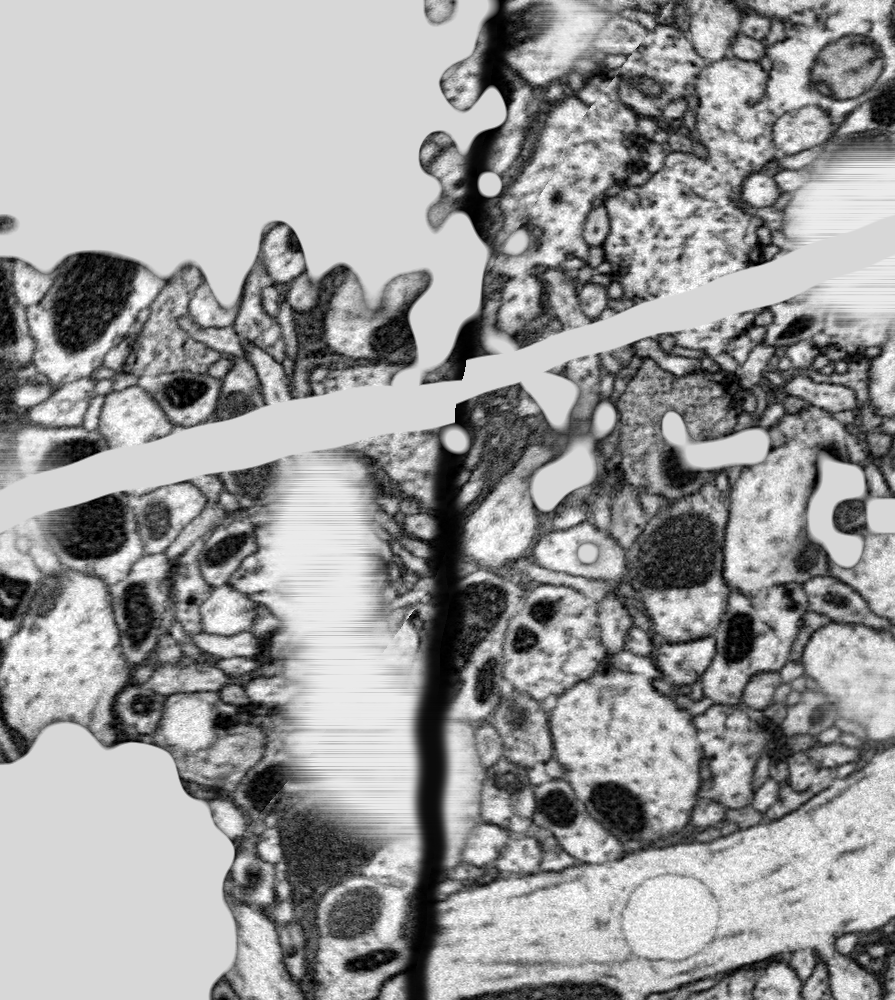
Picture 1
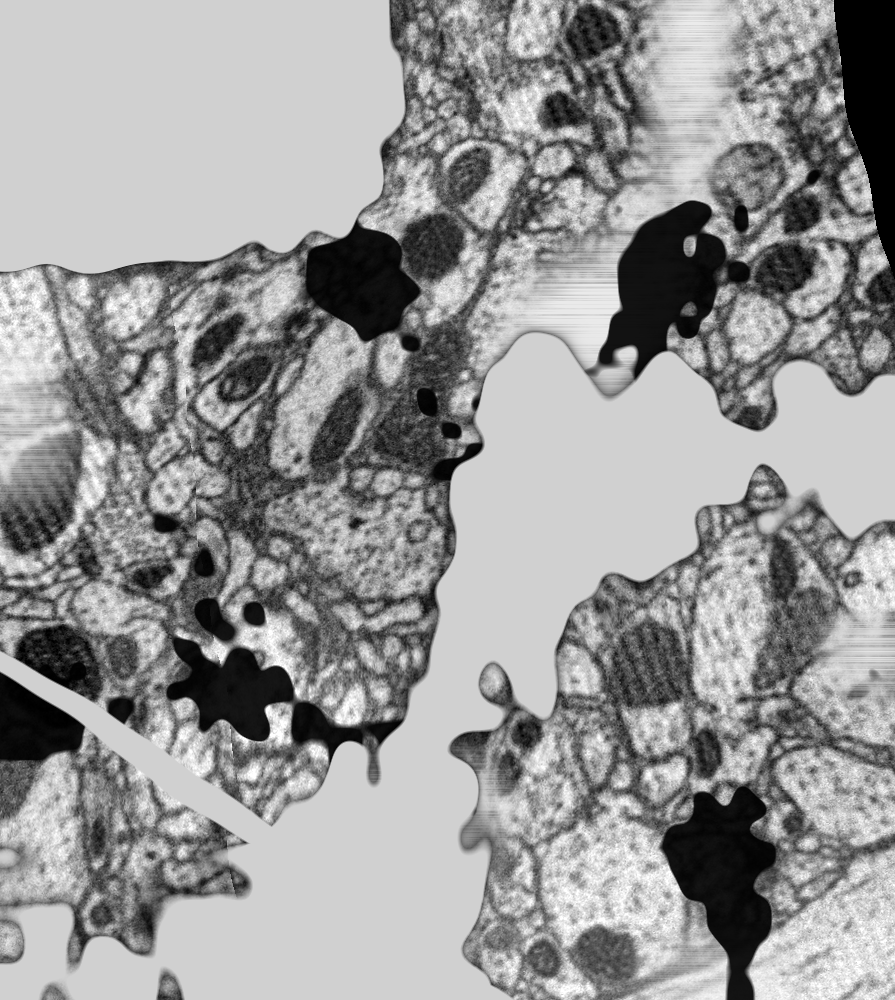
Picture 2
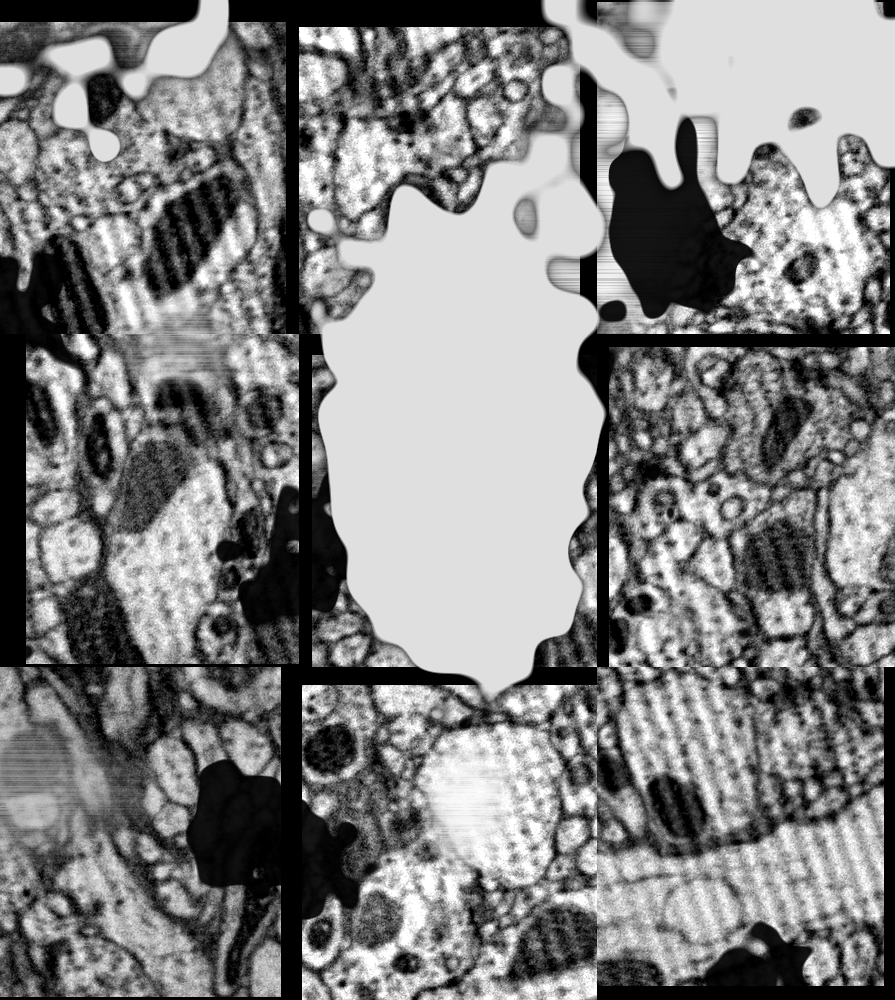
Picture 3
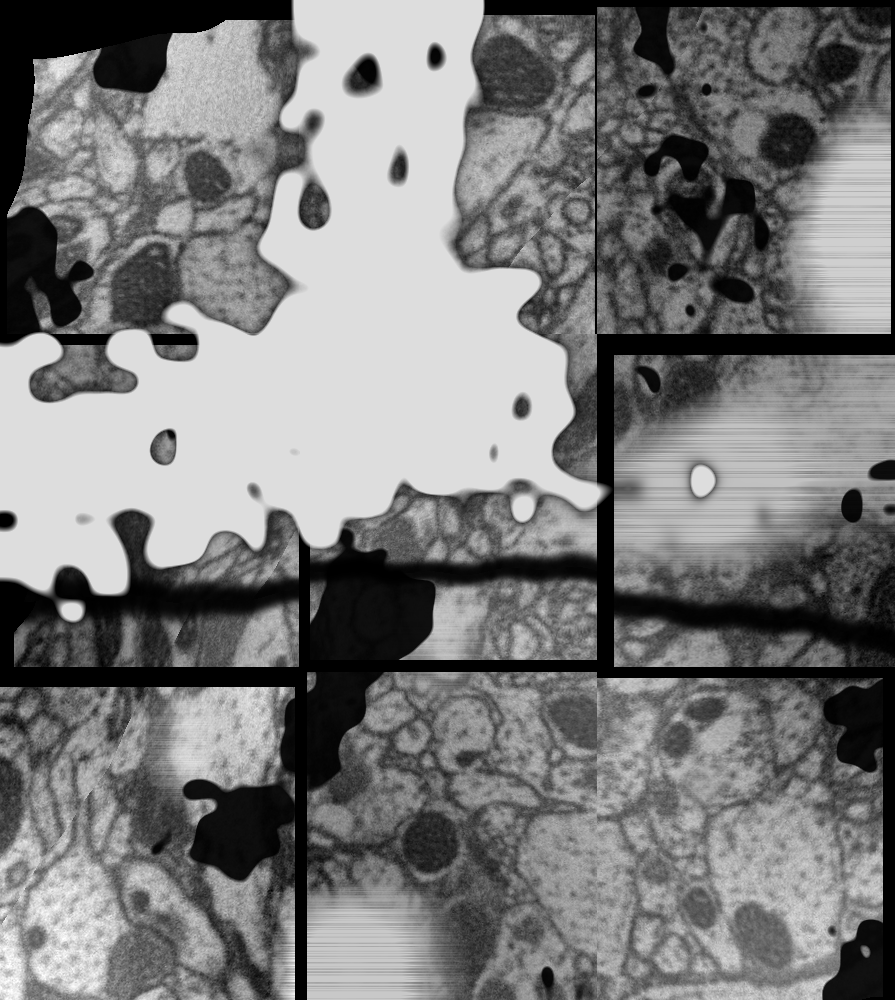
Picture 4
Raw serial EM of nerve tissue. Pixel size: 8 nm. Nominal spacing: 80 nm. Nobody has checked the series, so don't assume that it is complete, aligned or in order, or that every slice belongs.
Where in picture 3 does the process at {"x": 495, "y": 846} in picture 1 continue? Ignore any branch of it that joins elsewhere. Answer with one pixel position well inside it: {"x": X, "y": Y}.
{"x": 572, "y": 834}

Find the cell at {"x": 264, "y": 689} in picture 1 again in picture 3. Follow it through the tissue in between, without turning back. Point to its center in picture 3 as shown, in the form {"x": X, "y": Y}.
{"x": 347, "y": 653}

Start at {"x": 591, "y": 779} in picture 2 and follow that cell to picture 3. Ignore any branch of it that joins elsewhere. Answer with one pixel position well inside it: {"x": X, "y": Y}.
{"x": 721, "y": 629}

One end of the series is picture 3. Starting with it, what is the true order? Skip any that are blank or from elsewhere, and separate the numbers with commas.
3, 4, 2, 1

